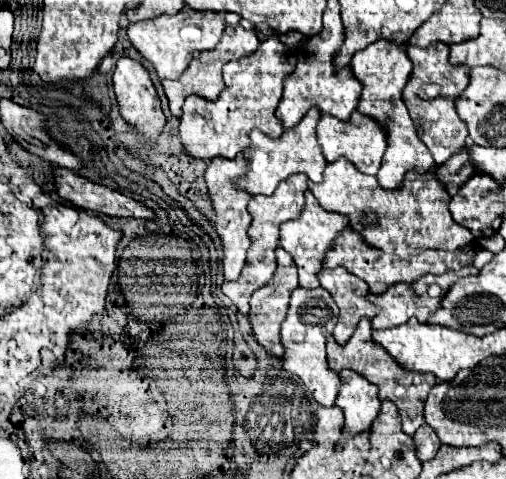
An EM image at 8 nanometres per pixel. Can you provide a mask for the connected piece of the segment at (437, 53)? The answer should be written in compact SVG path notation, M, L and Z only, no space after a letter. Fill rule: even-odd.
M432 44L428 48L408 46L406 54L412 60L414 68L408 78L408 84L404 86L402 98L404 98L406 108L416 124L420 140L428 146L436 164L440 166L452 154L456 154L464 148L464 140L468 136L466 124L456 114L454 102L460 96L460 92L464 92L464 86L468 86L470 70L466 66L452 66L448 62L448 46L446 44Z

